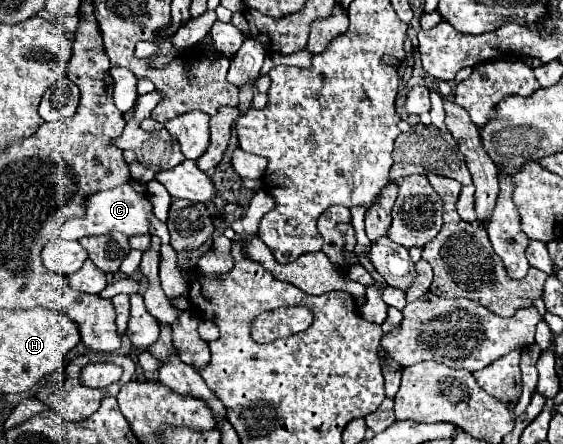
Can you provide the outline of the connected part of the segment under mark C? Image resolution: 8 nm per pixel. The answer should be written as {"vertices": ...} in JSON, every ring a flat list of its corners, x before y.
{"vertices":[[121,185,109,191,99,191,95,195,89,195,89,199,85,201,85,209,87,215,83,219,69,219,63,229,61,229,61,237,67,241,79,241,83,237,91,237,91,235,105,235,111,231,119,231,125,233,127,237,135,235,135,233,149,233,149,221,147,215,151,213,151,203,147,199,147,195,139,195,131,189,131,185]]}

